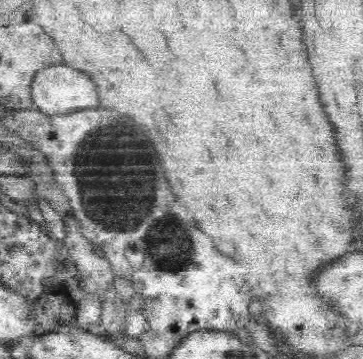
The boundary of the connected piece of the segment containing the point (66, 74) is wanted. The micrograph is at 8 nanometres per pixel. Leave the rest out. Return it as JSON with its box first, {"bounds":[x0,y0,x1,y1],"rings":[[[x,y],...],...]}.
{"bounds":[30,62,100,114],"rings":[[[65,62],[41,69],[36,74],[30,88],[30,95],[35,103],[34,107],[48,114],[71,113],[75,110],[100,105],[96,83],[84,71],[80,71],[80,69]]]}

